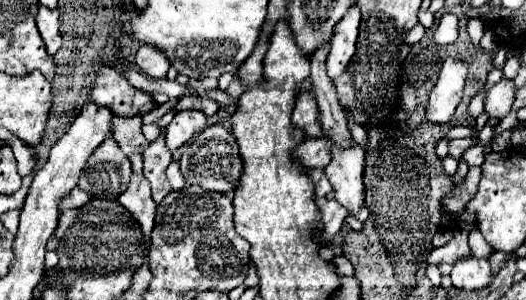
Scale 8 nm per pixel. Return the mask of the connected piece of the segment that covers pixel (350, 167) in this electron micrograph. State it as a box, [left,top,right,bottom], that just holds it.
[324,145,364,213]

